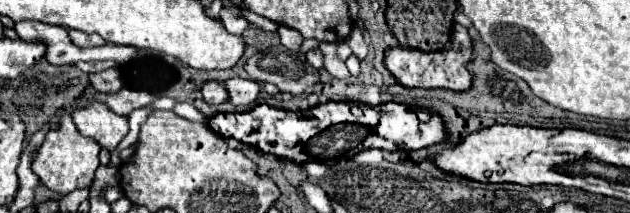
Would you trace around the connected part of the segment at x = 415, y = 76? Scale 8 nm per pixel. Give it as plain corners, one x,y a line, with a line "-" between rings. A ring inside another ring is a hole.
456,24
452,40
446,48
438,52
422,52
412,48
390,48
386,52
386,66
394,74
394,78
408,88
444,88
454,92
466,92
472,86
472,74
468,70
468,64
472,60
472,38
468,34
468,28

